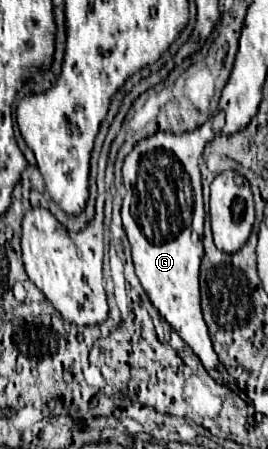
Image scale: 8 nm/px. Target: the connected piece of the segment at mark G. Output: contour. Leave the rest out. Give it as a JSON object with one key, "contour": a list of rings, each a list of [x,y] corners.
{"contour":[[[205,122],[193,132],[185,134],[169,134],[169,132],[157,132],[145,140],[141,140],[133,152],[125,158],[123,164],[123,184],[125,184],[125,198],[121,216],[125,222],[125,232],[131,242],[133,250],[133,262],[135,262],[135,274],[147,292],[151,304],[159,310],[159,314],[171,324],[171,328],[183,338],[183,342],[201,358],[205,370],[211,378],[217,382],[219,376],[227,380],[227,384],[235,387],[232,377],[221,368],[221,362],[217,360],[217,354],[213,350],[207,324],[201,314],[201,292],[199,285],[199,273],[201,258],[203,258],[203,222],[205,222],[205,210],[203,210],[203,198],[201,198],[201,171],[199,162],[205,144],[211,140],[211,122]]]}

